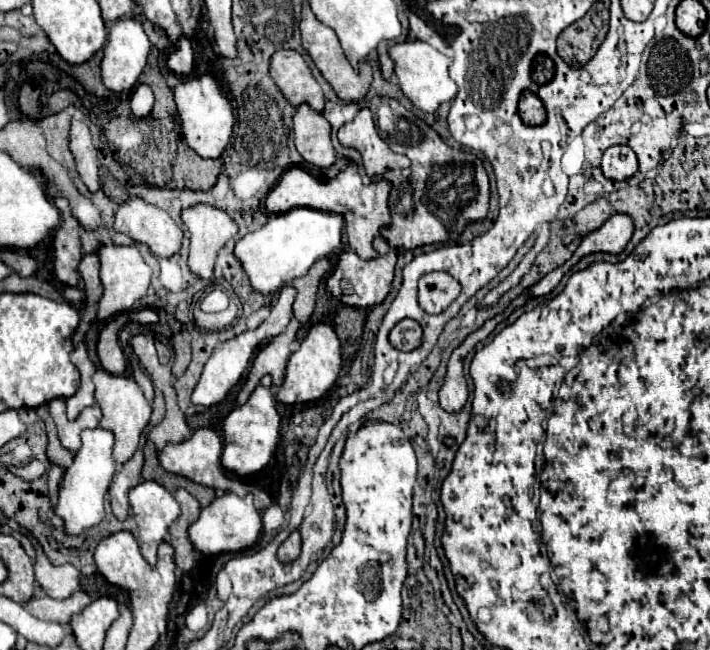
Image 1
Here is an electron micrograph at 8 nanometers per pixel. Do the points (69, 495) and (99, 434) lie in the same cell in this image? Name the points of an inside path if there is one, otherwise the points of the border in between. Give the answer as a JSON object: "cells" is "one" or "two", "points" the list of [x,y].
{"cells":"one","points":[[93,467]]}

